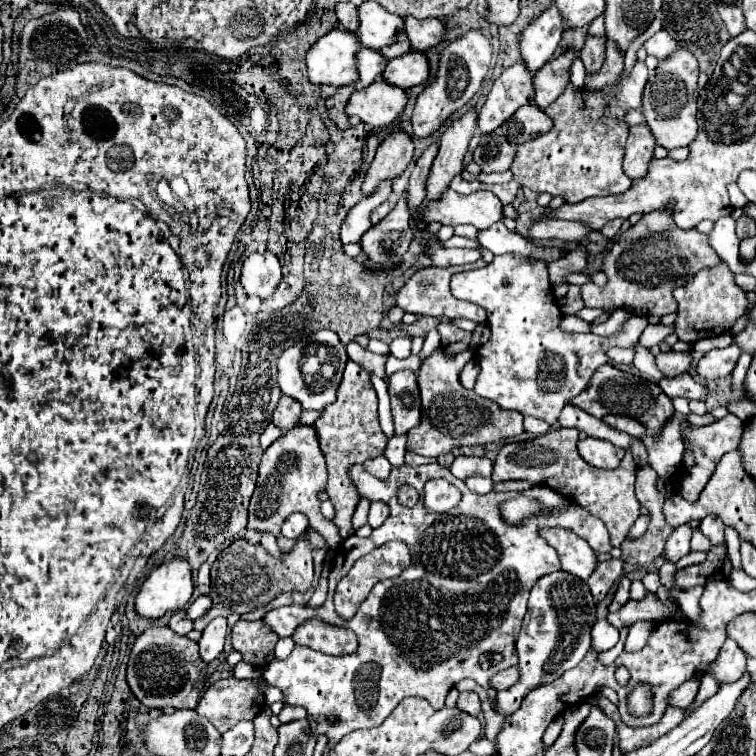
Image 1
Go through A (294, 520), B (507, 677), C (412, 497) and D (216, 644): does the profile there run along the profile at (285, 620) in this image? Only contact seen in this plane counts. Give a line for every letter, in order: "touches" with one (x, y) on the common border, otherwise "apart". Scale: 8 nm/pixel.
A: apart
B: touches (498, 672)
C: touches (412, 487)
D: apart

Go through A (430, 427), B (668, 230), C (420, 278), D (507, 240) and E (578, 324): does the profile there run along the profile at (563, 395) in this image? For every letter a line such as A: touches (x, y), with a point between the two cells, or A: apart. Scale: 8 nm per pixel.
A: touches (497, 403)
B: touches (639, 314)
C: touches (467, 300)
D: touches (514, 253)
E: touches (570, 331)

